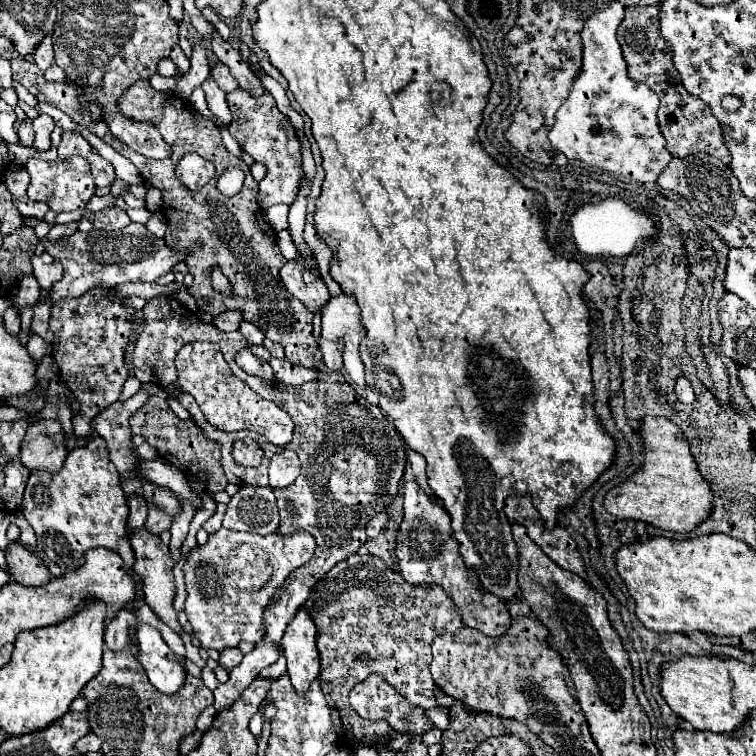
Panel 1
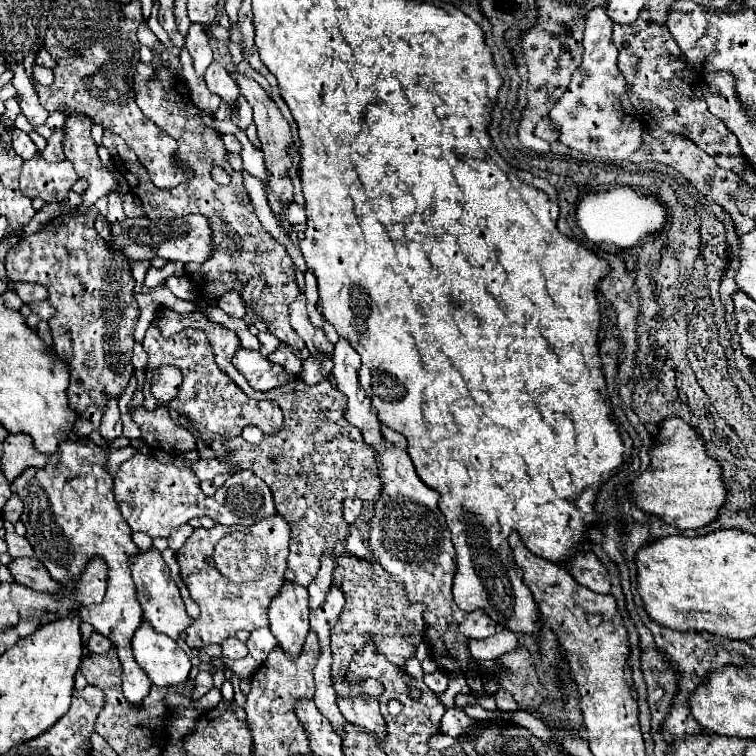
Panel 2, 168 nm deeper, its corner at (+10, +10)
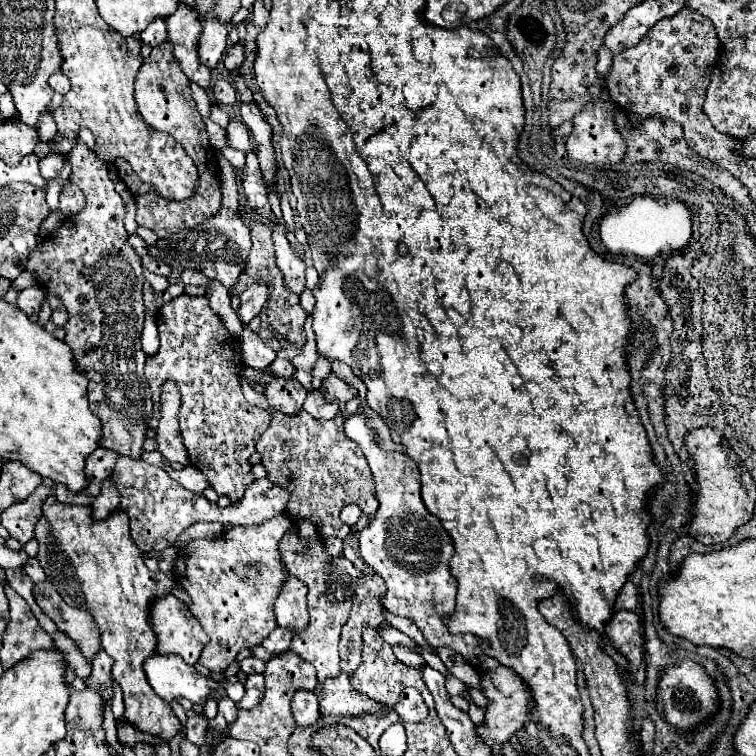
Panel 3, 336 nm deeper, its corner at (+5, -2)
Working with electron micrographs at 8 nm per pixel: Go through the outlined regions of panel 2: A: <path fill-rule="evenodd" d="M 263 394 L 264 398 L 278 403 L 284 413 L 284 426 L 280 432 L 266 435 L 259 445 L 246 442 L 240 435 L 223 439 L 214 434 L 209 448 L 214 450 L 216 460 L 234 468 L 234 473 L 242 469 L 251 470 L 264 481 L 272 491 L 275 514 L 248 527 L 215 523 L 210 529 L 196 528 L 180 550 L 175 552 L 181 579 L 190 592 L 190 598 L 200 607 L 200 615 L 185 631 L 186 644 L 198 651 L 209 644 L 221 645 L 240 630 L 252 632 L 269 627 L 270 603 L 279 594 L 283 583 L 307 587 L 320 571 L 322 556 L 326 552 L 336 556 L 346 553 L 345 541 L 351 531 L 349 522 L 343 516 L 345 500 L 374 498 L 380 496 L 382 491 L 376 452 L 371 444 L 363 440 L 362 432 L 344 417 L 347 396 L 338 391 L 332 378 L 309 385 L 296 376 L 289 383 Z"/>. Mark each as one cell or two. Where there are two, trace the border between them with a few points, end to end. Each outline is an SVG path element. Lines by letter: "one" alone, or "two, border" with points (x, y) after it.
A: two, border (275, 514), (283, 518), (290, 531), (283, 582)

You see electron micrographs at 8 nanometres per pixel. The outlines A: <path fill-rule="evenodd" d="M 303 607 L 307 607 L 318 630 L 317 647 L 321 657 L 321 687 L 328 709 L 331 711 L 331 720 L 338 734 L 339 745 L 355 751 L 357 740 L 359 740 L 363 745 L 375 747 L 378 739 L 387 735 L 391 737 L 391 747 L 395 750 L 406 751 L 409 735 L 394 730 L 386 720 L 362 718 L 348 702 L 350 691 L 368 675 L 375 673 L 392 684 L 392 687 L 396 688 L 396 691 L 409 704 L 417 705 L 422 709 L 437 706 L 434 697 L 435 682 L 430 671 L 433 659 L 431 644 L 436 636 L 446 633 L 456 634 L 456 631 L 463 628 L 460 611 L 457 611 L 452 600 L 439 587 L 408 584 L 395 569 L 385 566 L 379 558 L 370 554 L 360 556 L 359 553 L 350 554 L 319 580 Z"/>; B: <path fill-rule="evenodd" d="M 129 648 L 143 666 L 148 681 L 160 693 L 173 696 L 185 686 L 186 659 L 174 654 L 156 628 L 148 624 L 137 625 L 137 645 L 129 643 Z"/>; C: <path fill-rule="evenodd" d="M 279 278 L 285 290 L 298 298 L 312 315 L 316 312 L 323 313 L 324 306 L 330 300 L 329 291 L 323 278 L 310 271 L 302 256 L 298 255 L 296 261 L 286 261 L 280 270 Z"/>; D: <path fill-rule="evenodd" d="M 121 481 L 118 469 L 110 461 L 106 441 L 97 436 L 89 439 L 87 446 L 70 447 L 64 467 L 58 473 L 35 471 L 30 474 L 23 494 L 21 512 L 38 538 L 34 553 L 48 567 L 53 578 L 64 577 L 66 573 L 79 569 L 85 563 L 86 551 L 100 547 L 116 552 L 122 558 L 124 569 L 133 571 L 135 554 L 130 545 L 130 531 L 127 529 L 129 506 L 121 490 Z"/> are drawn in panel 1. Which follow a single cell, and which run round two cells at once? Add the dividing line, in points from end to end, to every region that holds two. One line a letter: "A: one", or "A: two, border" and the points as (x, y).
A: one
B: one
C: one
D: one

